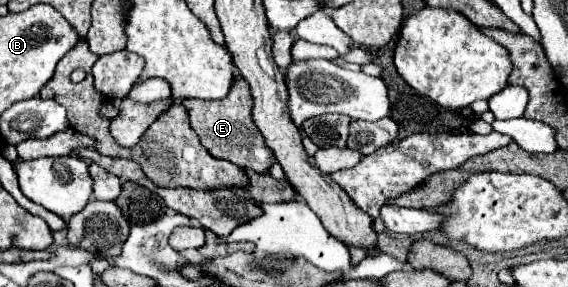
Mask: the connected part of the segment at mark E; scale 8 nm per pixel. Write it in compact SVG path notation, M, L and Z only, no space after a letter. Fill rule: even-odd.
M237 76L237 82L233 82L233 90L223 100L197 100L187 98L183 100L183 106L189 112L191 128L201 138L201 144L209 150L211 156L229 160L237 166L251 168L259 174L265 174L273 164L273 152L265 144L263 134L257 130L257 124L253 122L253 98L249 92L249 84Z

